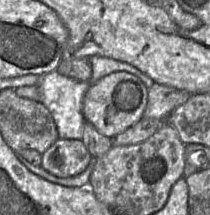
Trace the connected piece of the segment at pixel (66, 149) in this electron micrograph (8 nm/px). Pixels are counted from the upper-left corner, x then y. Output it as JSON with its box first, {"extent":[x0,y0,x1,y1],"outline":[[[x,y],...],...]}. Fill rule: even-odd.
{"extent":[41,137,94,178],"outline":[[[60,137],[41,156],[41,166],[59,178],[70,178],[81,174],[94,158],[83,140]]]}

